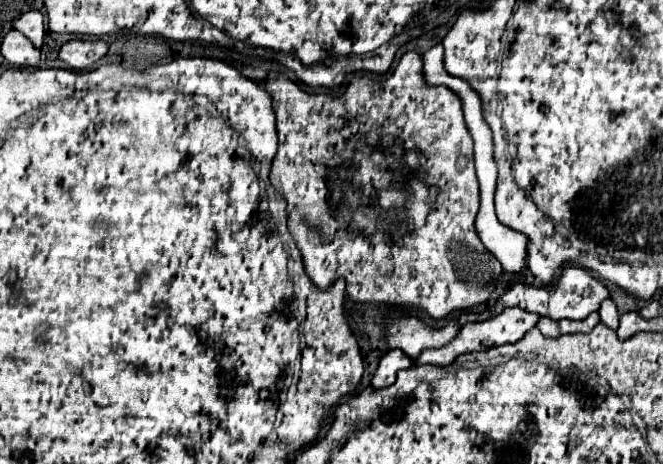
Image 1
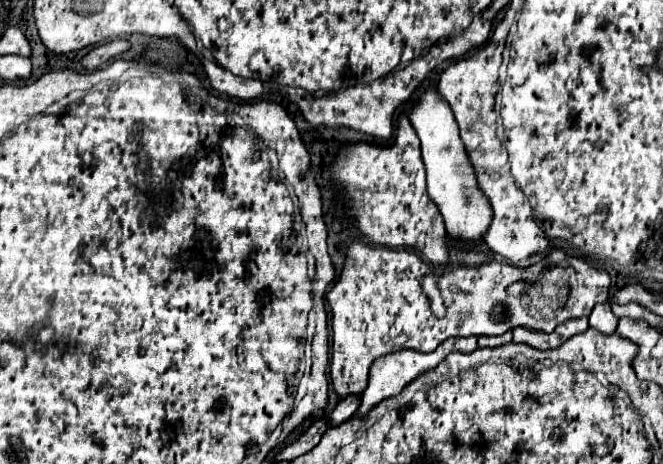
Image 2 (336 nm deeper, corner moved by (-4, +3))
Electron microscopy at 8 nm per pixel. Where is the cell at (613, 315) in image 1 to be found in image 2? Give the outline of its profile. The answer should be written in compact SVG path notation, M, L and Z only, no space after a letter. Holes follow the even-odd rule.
M603 302L603 304L597 304L589 316L589 326L599 330L599 332L605 332L605 334L613 334L615 328L617 328L617 318L615 314L611 312L611 304L609 302Z

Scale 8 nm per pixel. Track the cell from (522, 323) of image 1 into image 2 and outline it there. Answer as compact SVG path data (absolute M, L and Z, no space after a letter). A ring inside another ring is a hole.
M505 332L505 336L495 336L495 338L477 338L477 336L471 336L471 338L453 338L453 340L445 340L445 344L441 344L441 348L437 348L435 352L429 352L429 354L423 354L423 352L413 352L413 350L399 350L395 354L387 354L387 356L381 356L379 360L373 362L371 370L369 370L369 384L361 396L361 404L355 412L355 418L365 418L369 414L371 408L375 408L381 400L385 398L391 398L395 394L399 394L411 380L415 380L419 374L435 368L449 352L473 352L477 348L497 348L497 346L503 346L503 344L509 344L511 342L511 332Z

